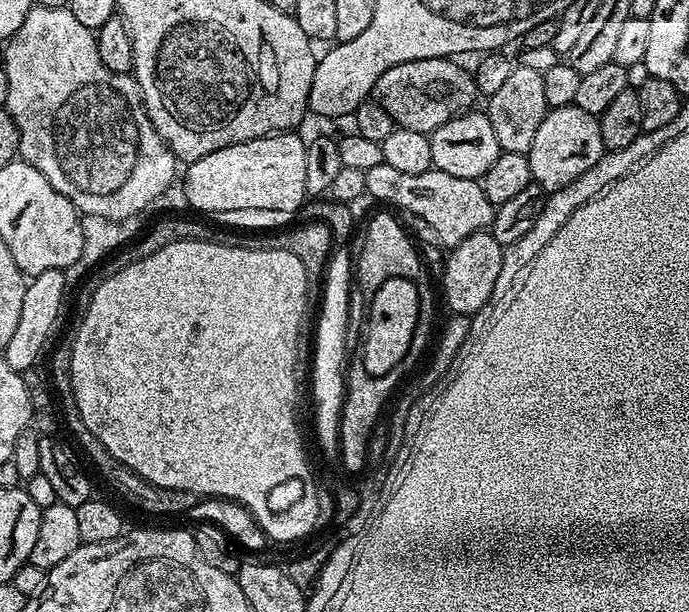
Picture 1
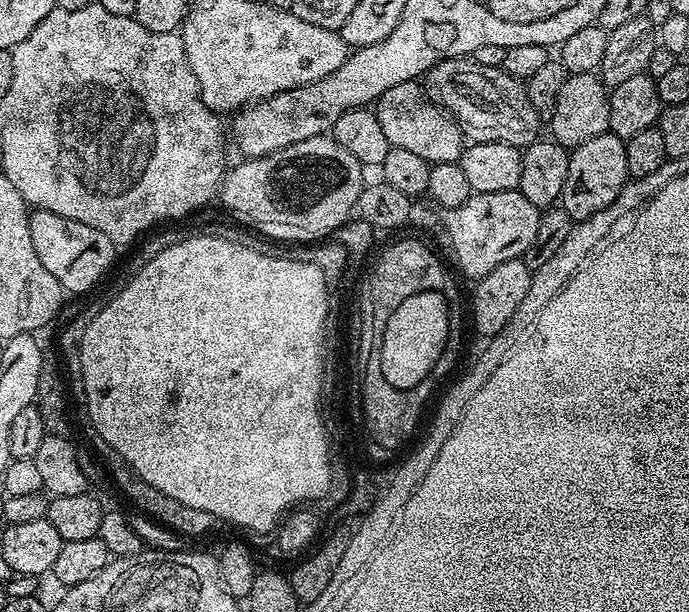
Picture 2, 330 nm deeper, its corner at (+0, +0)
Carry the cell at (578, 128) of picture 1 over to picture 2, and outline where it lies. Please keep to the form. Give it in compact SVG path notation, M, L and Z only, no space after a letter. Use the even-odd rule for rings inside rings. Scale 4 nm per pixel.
M603 132L598 138L590 138L590 142L582 142L577 148L571 149L566 170L566 182L562 185L562 194L558 201L559 207L570 214L573 222L590 218L590 214L598 214L598 210L606 210L614 198L622 190L622 186L630 179L626 166L626 143L612 135L611 132Z

